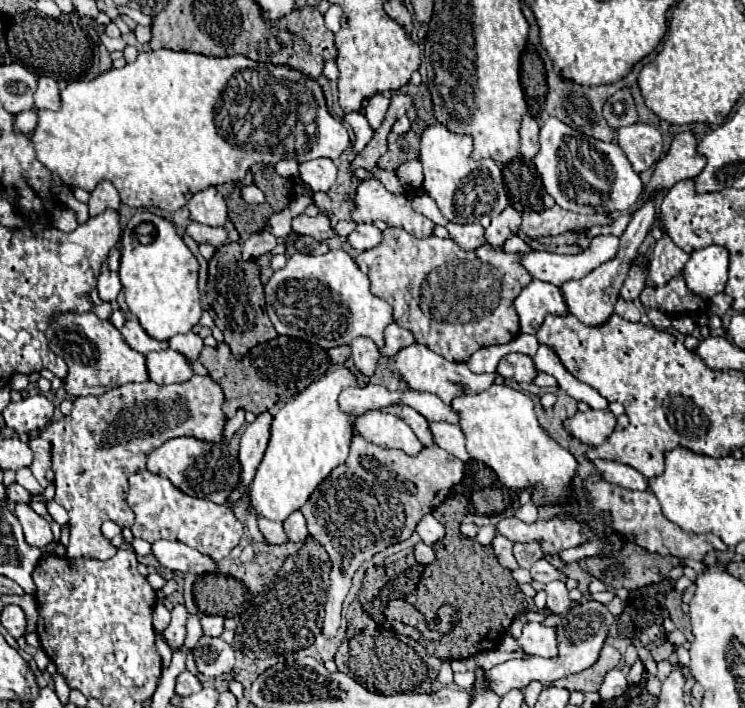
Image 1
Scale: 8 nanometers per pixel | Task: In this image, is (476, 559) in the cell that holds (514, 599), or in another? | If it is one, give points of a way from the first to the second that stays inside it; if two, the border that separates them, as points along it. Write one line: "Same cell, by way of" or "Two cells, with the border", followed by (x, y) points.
Same cell, by way of (500, 596)

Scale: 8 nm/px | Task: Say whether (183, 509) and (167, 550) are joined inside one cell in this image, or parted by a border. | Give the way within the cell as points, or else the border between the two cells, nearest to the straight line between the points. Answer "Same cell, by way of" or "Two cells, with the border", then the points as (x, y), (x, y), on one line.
Two cells, with the border (152, 544), (159, 539), (180, 541), (199, 551), (199, 553), (208, 555), (216, 562)

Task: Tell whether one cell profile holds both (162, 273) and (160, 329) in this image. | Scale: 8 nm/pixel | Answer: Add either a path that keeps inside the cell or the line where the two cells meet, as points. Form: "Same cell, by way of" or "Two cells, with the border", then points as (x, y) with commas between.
Same cell, by way of (160, 311)

